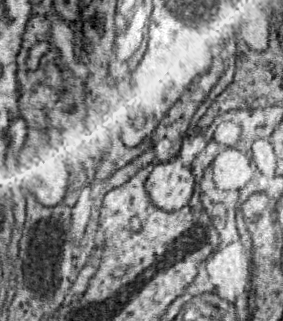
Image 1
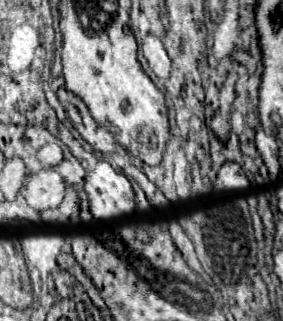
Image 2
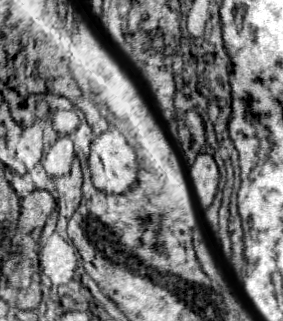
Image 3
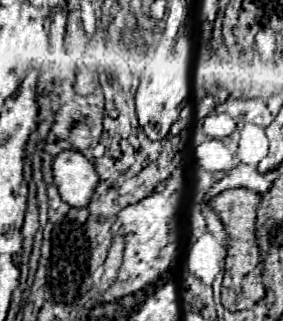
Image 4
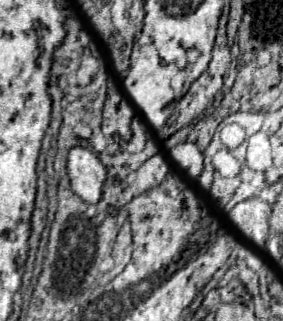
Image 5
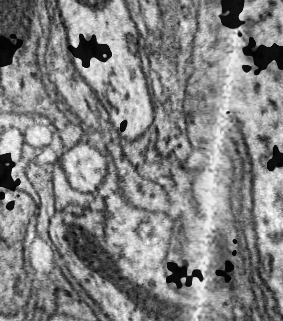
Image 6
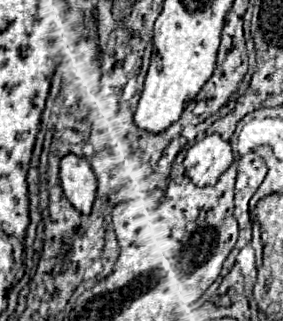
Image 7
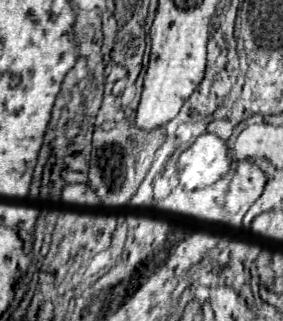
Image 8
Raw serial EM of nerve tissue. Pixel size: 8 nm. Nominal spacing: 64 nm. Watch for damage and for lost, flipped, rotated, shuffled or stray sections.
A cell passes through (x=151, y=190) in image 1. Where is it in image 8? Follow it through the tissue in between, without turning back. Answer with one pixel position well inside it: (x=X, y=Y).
(x=198, y=166)

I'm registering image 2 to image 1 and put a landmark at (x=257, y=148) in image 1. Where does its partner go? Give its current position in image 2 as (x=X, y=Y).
(x=20, y=173)

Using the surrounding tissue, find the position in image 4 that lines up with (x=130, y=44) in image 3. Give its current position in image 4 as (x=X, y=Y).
(x=153, y=42)

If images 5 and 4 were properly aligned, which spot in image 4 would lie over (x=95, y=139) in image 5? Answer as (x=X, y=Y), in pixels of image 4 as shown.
(x=97, y=150)

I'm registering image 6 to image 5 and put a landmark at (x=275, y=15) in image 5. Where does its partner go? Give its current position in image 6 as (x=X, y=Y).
(x=5, y=14)

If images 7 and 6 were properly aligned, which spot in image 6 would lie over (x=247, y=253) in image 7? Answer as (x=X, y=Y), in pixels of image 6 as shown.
(x=38, y=249)

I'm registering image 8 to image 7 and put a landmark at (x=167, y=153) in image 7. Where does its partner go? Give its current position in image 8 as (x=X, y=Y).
(x=158, y=155)

